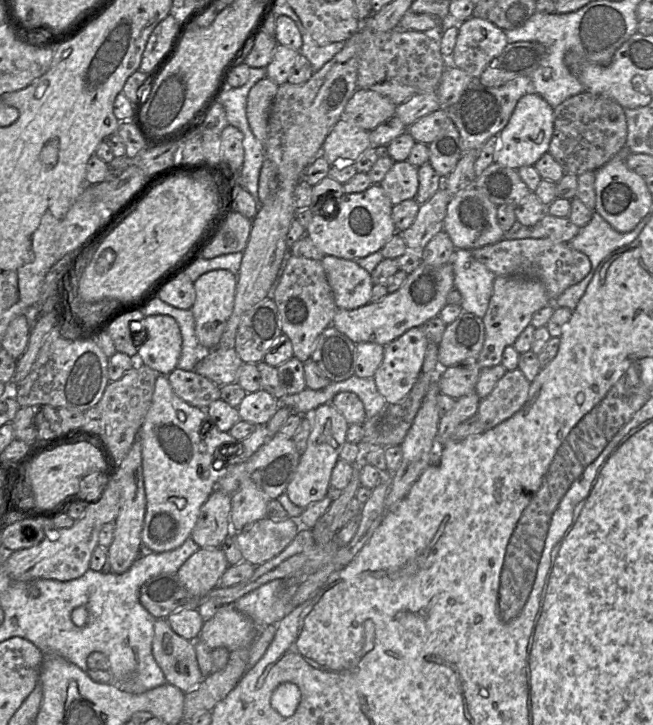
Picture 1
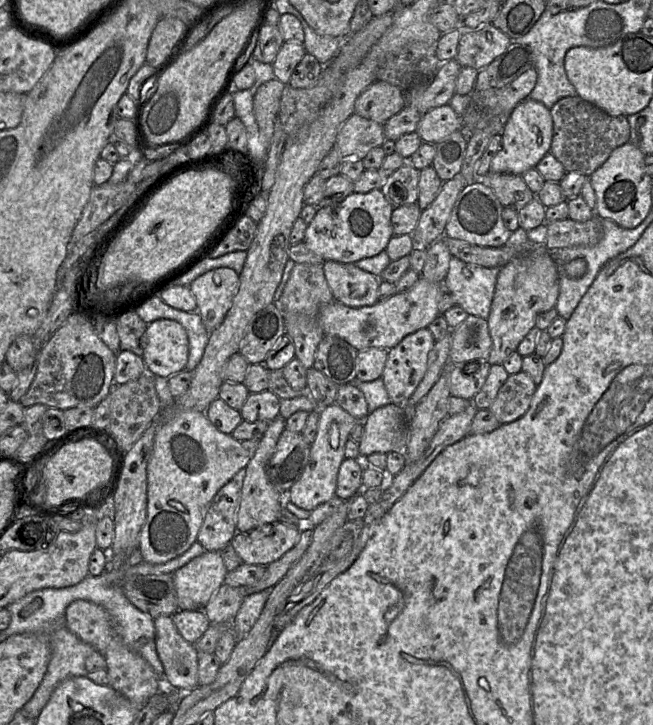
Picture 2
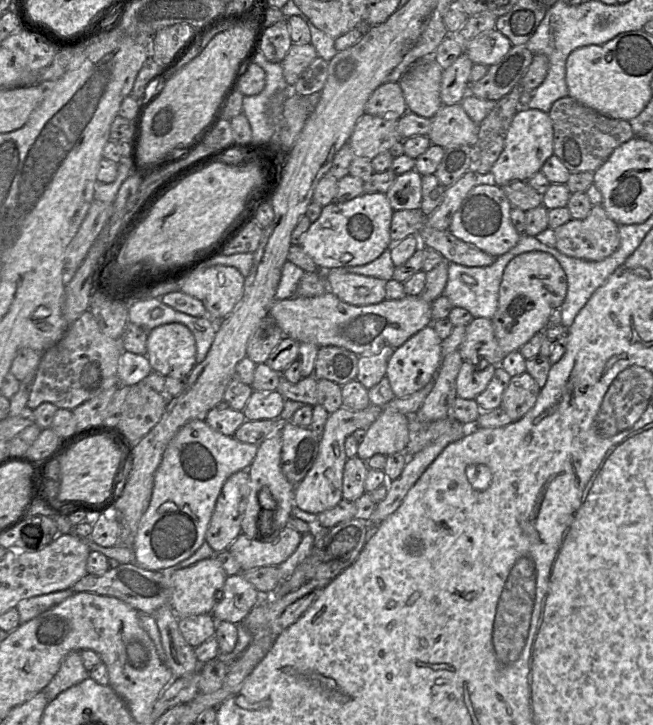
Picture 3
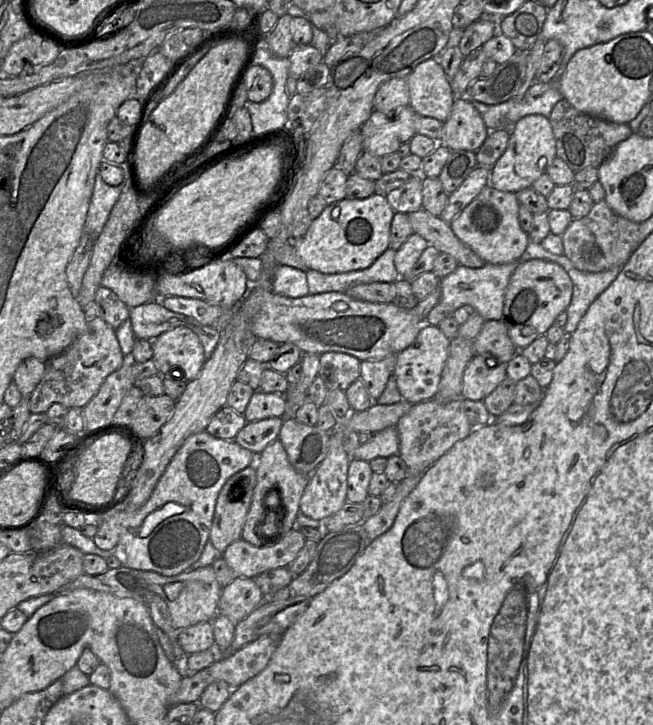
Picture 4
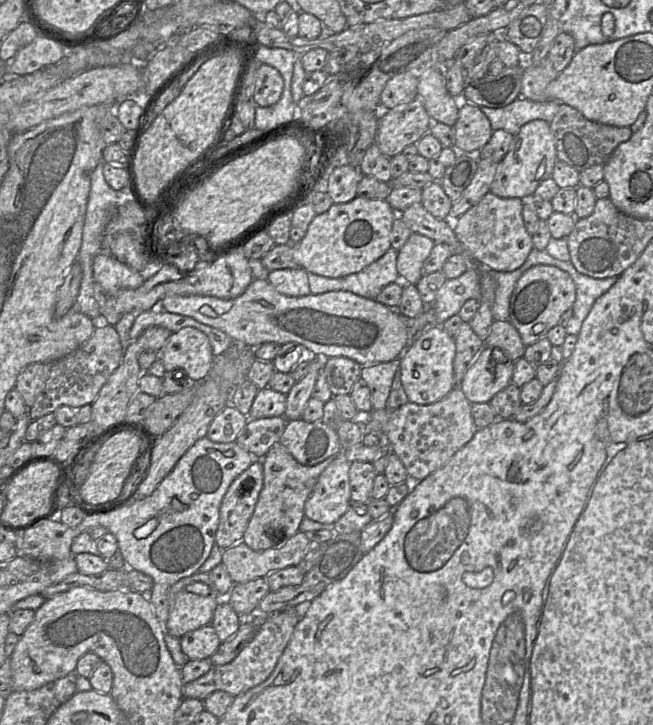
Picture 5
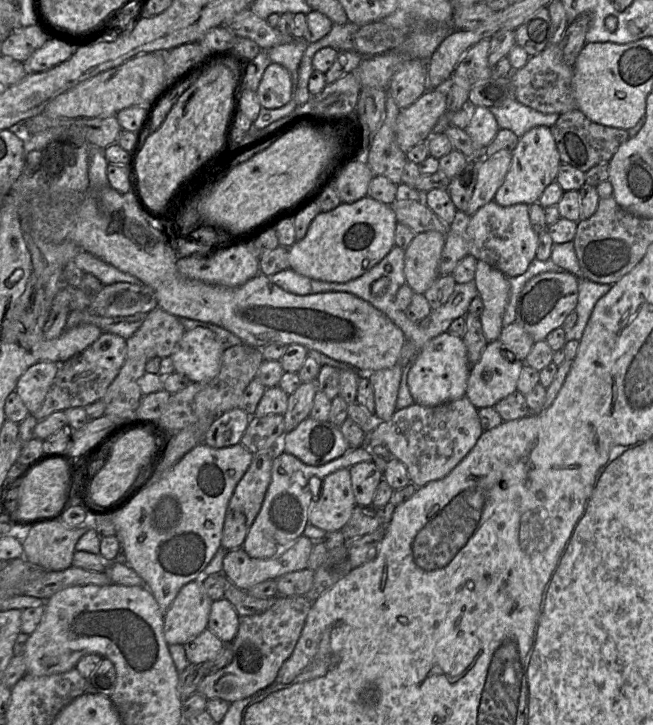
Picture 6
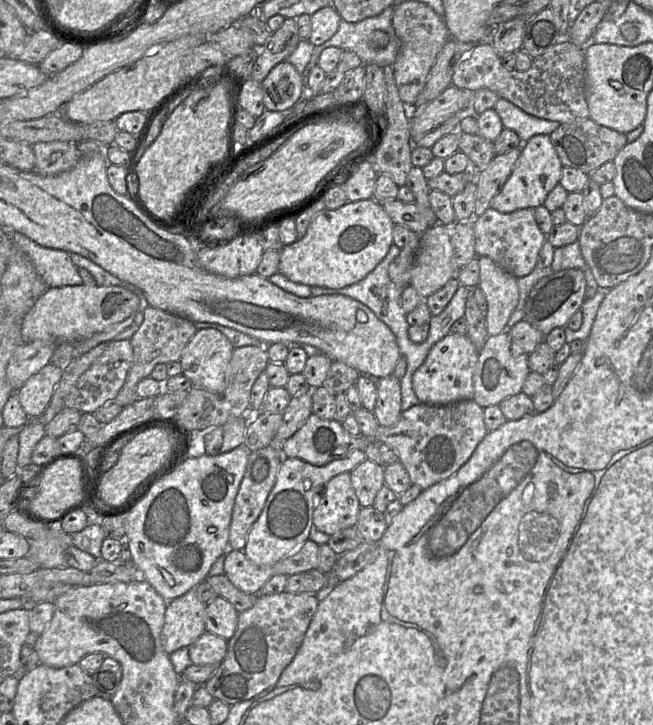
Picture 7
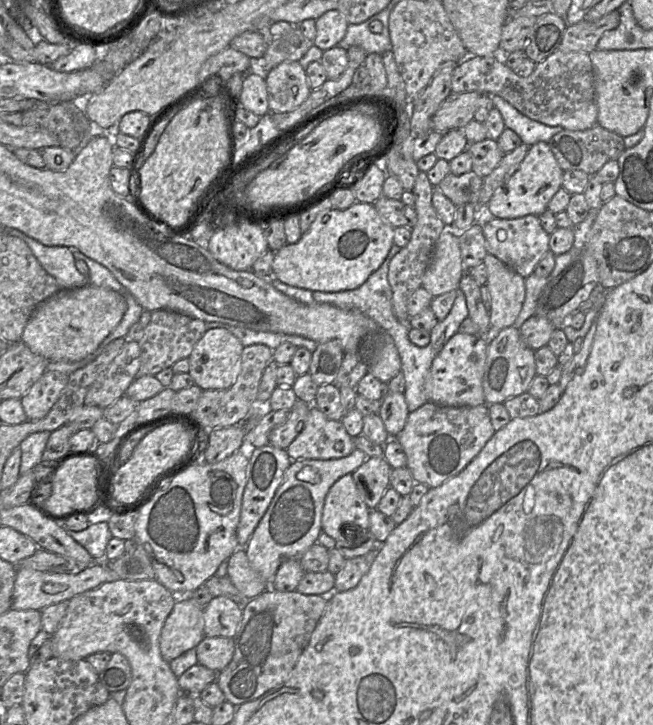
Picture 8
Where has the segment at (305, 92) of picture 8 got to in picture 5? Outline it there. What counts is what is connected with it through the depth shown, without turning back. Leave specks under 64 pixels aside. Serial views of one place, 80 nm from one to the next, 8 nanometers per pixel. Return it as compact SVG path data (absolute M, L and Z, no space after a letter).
M262 64L255 78L253 101L260 107L276 104L282 95L284 81L280 72L274 67Z

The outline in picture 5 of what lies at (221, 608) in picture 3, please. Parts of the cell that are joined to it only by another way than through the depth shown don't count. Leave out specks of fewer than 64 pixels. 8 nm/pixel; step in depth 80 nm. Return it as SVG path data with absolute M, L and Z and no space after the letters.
M258 578L246 583L234 584L225 599L242 618L255 613L262 598L270 592L267 581Z

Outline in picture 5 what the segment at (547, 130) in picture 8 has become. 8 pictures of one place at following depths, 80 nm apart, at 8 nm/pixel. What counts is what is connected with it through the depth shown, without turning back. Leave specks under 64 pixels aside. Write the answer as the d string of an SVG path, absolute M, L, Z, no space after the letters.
M519 96L504 107L480 108L489 119L493 131L502 129L515 136L524 124L532 120L542 119L550 123L559 105L560 102L553 99L537 102Z

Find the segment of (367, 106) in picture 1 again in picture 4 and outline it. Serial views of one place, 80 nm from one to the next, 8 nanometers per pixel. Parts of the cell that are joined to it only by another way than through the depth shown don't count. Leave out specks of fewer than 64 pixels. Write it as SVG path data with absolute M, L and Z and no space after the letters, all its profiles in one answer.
M393 78L382 83L374 100L374 111L392 114L401 107L409 105L409 89L405 78Z

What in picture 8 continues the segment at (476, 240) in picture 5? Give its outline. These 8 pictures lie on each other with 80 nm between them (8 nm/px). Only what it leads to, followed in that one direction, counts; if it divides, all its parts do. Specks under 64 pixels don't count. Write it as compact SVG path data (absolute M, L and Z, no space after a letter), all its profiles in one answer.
M533 214L514 219L490 218L483 224L482 231L487 253L496 256L524 278L534 272L541 258L550 250L550 235L541 226L538 216Z

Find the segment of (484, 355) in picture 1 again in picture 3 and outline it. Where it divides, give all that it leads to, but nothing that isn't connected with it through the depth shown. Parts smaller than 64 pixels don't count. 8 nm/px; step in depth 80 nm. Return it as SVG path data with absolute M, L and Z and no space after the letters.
M528 251L506 265L499 288L498 307L491 318L498 345L505 354L519 350L536 333L548 328L551 313L560 308L567 293L567 277L549 253Z

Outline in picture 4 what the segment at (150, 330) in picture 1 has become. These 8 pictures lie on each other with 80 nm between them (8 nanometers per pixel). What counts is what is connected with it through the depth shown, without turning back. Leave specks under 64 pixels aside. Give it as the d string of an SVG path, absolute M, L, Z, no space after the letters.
M185 326L160 334L152 341L151 346L152 361L158 375L166 376L172 371L172 380L185 379L189 382L196 379L206 361L199 337Z

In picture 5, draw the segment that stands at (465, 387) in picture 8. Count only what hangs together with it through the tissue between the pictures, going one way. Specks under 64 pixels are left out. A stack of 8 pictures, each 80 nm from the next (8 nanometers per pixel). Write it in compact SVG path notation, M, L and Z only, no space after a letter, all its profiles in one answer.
M441 326L433 327L421 334L400 359L401 382L409 402L427 405L445 397L456 387L453 361L456 345L453 337Z

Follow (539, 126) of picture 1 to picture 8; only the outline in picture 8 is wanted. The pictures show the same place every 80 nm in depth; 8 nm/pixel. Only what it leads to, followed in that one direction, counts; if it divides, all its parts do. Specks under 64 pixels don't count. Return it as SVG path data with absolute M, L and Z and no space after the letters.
M540 141L529 146L517 171L489 200L488 208L491 215L502 219L514 219L529 214L539 216L548 209L549 201L562 187L563 172L548 142Z

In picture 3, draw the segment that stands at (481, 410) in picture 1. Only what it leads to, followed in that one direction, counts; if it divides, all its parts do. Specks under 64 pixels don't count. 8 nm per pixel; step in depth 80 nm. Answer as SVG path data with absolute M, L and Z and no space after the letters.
M527 372L512 376L502 395L500 408L516 421L535 405L540 389L534 378Z

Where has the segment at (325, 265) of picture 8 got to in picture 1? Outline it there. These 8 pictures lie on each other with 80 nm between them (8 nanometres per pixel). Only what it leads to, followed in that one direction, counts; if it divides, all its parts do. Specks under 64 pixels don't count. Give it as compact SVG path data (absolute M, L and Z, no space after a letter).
M372 184L359 193L344 193L334 200L334 207L320 207L314 213L306 235L324 255L347 260L366 257L380 251L397 232L392 218L390 198L379 184Z

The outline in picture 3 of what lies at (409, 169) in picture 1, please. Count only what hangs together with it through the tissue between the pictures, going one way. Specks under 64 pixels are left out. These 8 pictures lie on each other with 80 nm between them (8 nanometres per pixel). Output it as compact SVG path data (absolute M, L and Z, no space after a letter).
M415 169L396 176L393 185L385 193L394 211L420 209L421 178L422 175Z

